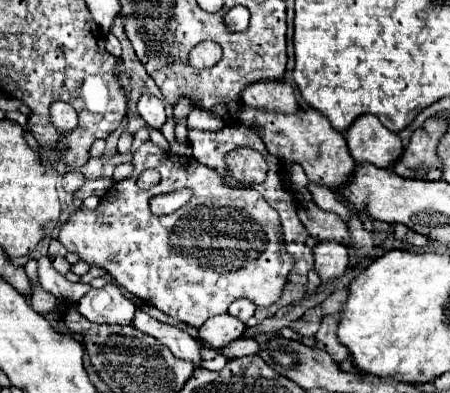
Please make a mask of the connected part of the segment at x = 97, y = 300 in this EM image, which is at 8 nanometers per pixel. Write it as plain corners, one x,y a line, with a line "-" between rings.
115,285
91,289
77,301
77,311
91,323
117,323
129,325
135,305
119,293

